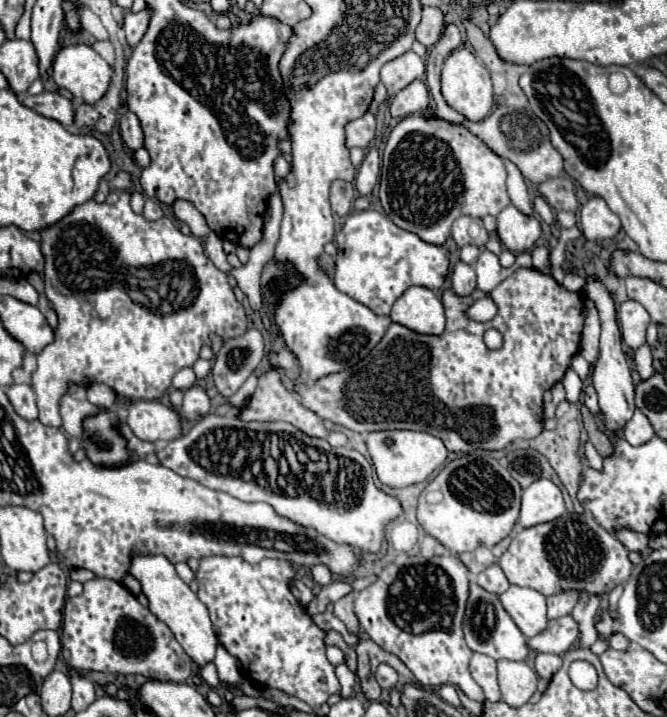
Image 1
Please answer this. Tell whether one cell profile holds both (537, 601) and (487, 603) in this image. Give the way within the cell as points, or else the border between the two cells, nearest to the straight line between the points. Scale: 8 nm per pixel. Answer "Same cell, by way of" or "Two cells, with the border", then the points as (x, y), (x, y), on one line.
Two cells, with the border (499, 597), (504, 610), (508, 612), (510, 618), (514, 620), (516, 626), (520, 628), (520, 632), (527, 639)

